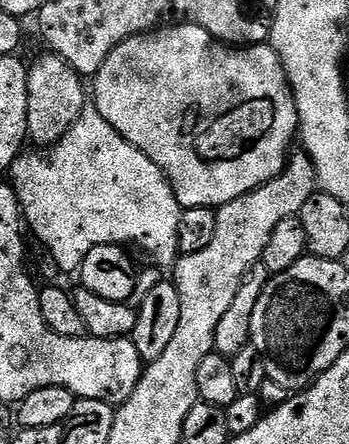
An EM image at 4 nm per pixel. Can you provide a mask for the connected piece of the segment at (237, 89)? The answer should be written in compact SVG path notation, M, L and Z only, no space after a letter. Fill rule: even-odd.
M174 24L154 28L151 32L145 32L142 36L132 36L119 46L115 46L107 62L103 62L103 70L99 70L97 75L92 77L91 100L99 110L99 114L103 114L103 118L107 118L111 126L115 126L115 130L124 140L131 142L131 146L135 146L143 154L147 154L147 158L151 158L151 162L155 162L155 166L163 170L182 209L211 208L216 210L227 202L235 202L235 198L271 182L285 169L287 157L294 147L292 144L295 144L295 137L299 132L293 91L287 74L283 70L283 62L275 49L268 43L248 46L223 44L219 40L214 40L213 35L206 28L200 28L197 24Z

